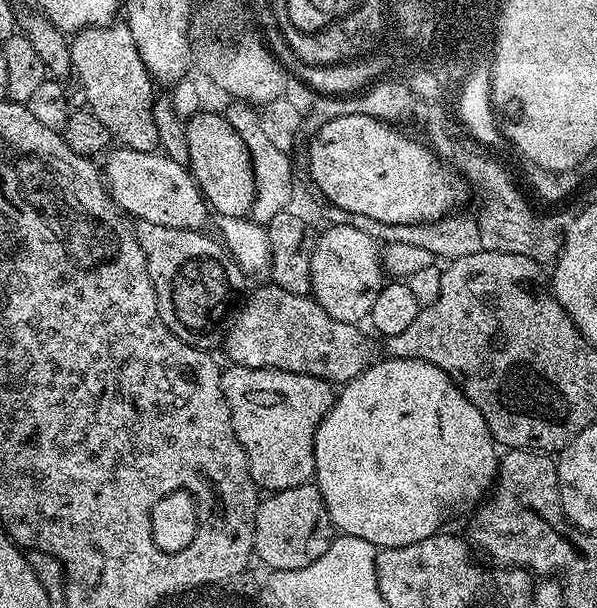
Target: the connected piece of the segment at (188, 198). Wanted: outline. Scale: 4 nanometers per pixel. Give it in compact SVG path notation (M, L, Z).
M123 146L113 147L103 160L104 186L114 203L129 217L137 221L154 222L154 226L197 230L205 227L203 224L207 222L208 216L210 217L208 201L200 193L200 187L196 185L187 167L179 165L159 151L143 152Z

